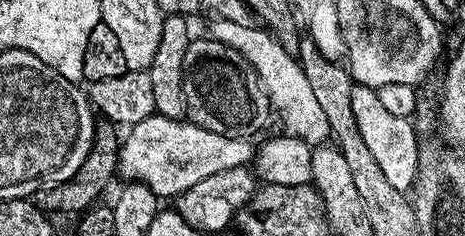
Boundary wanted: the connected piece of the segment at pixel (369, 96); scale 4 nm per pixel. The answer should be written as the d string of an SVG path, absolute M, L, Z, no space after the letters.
M364 85L353 86L351 99L353 100L354 117L358 122L359 131L366 147L374 154L374 159L385 172L386 179L399 190L409 192L419 177L420 143L412 127L412 121L407 117L392 115L375 89L366 88Z

